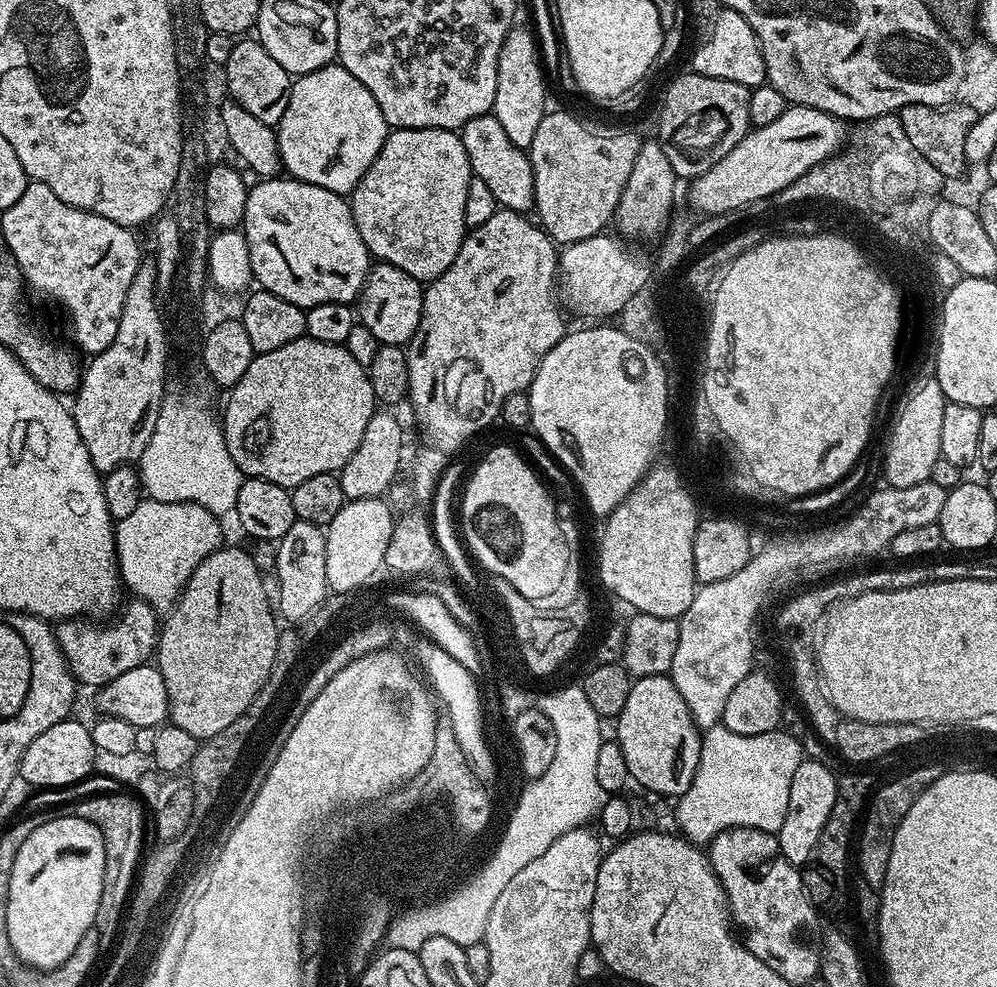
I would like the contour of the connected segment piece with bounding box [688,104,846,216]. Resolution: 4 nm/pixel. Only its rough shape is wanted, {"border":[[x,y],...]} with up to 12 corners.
{"border":[[792,104],[688,196],[704,216],[774,198],[846,144],[845,121]]}

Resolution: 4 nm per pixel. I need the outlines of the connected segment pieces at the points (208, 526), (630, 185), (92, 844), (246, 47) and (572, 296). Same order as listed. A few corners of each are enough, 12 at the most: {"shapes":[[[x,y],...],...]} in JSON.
{"shapes":[[[141,499],[115,521],[123,587],[157,613],[221,547],[197,504]],[[645,139],[613,215],[628,236],[661,235],[678,177]],[[84,818],[35,825],[6,930],[57,968],[101,915],[106,853]],[[255,38],[222,65],[227,95],[279,124],[294,77]],[[623,239],[559,249],[558,296],[580,316],[616,316],[649,283]]]}

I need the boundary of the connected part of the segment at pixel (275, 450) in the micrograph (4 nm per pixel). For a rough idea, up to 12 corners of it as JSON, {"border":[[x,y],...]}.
{"border":[[307,334],[253,355],[222,427],[289,490],[350,462],[368,370]]}

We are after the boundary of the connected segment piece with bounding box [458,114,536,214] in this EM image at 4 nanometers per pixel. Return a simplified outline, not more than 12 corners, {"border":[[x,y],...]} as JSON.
{"border":[[470,118],[458,135],[472,175],[497,205],[531,213],[527,151],[498,118]]}

